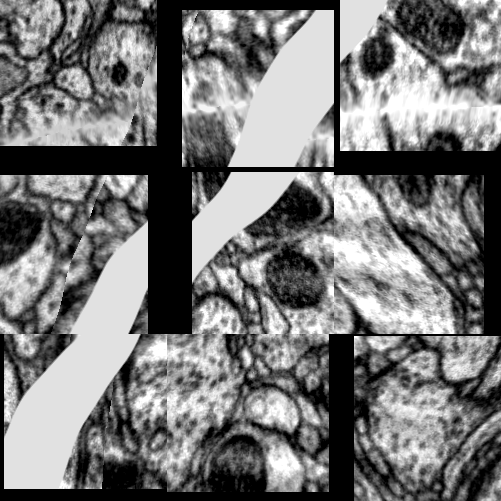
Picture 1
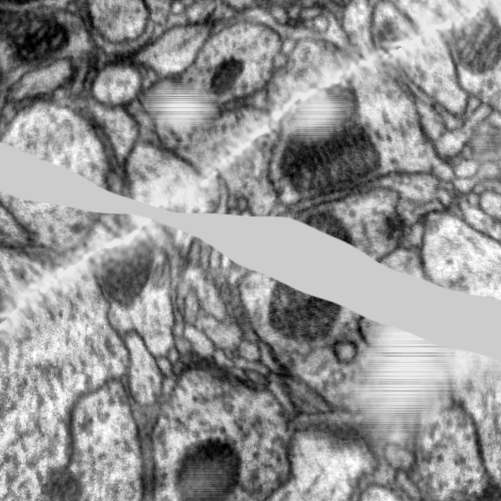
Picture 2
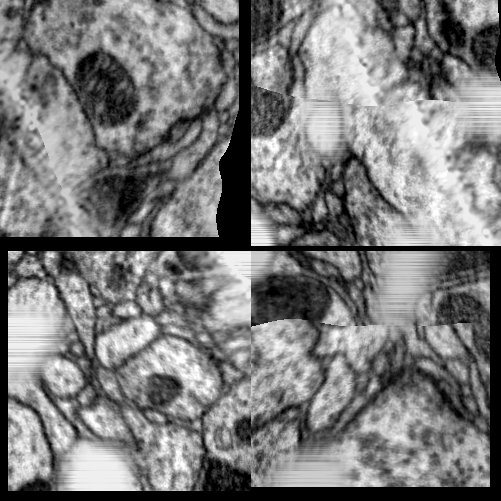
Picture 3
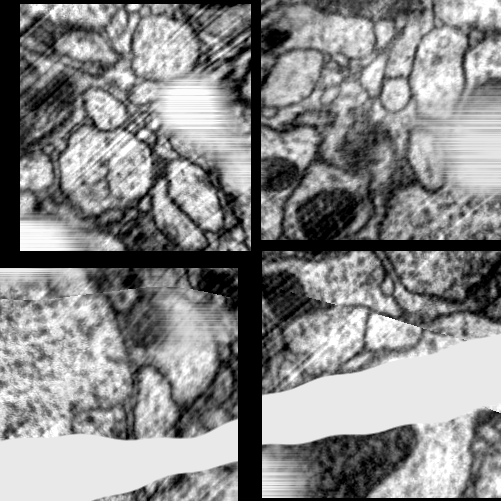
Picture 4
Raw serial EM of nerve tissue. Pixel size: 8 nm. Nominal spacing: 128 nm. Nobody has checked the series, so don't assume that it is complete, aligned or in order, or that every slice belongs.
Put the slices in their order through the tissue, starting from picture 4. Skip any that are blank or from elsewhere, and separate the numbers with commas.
4, 2, 3, 1

